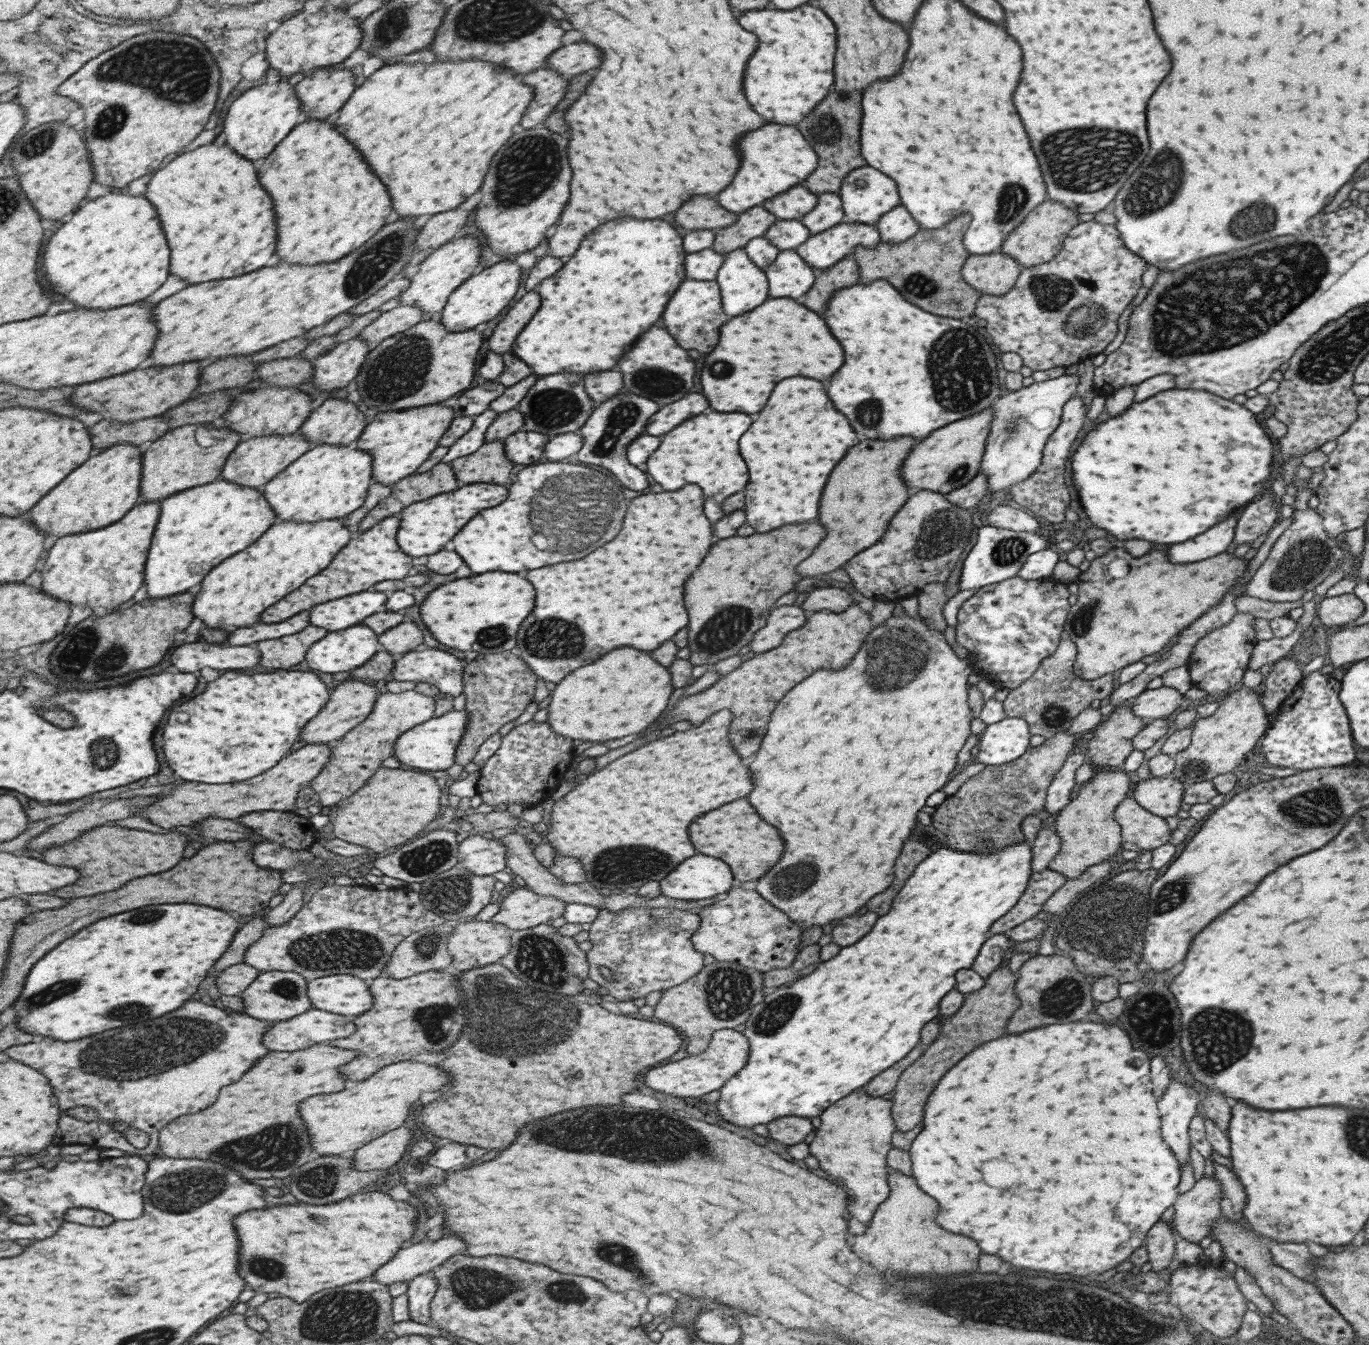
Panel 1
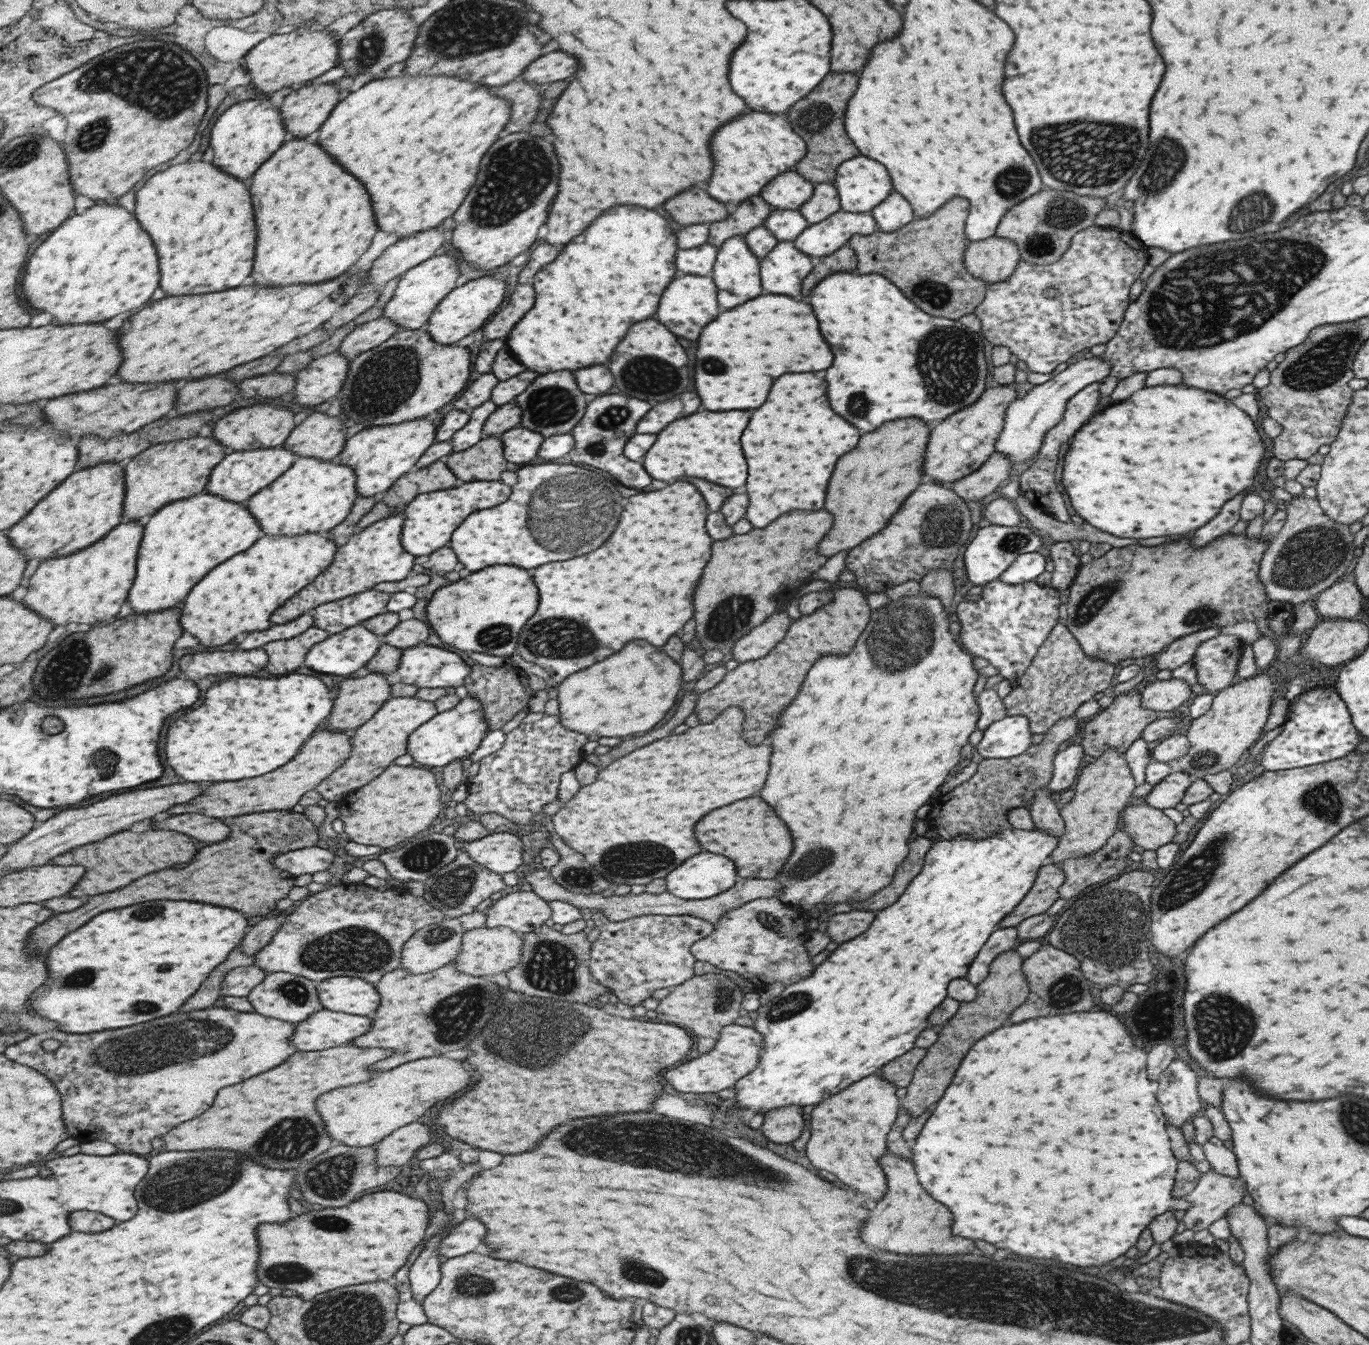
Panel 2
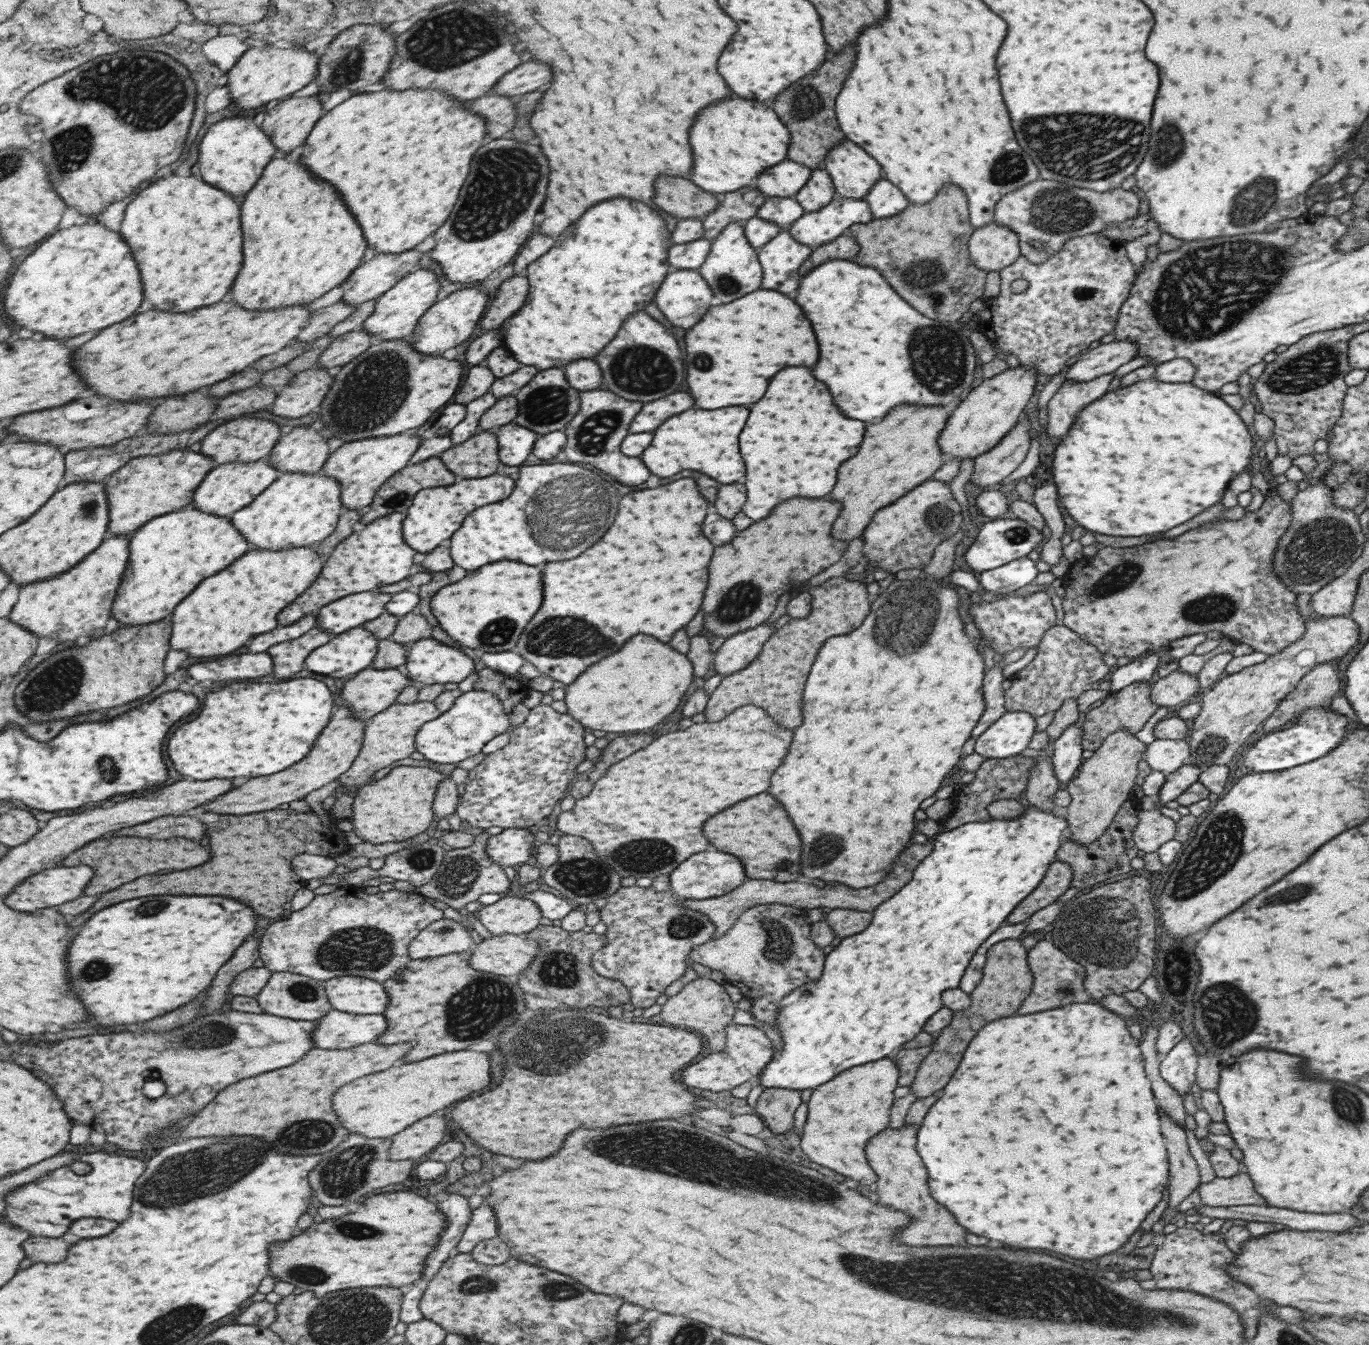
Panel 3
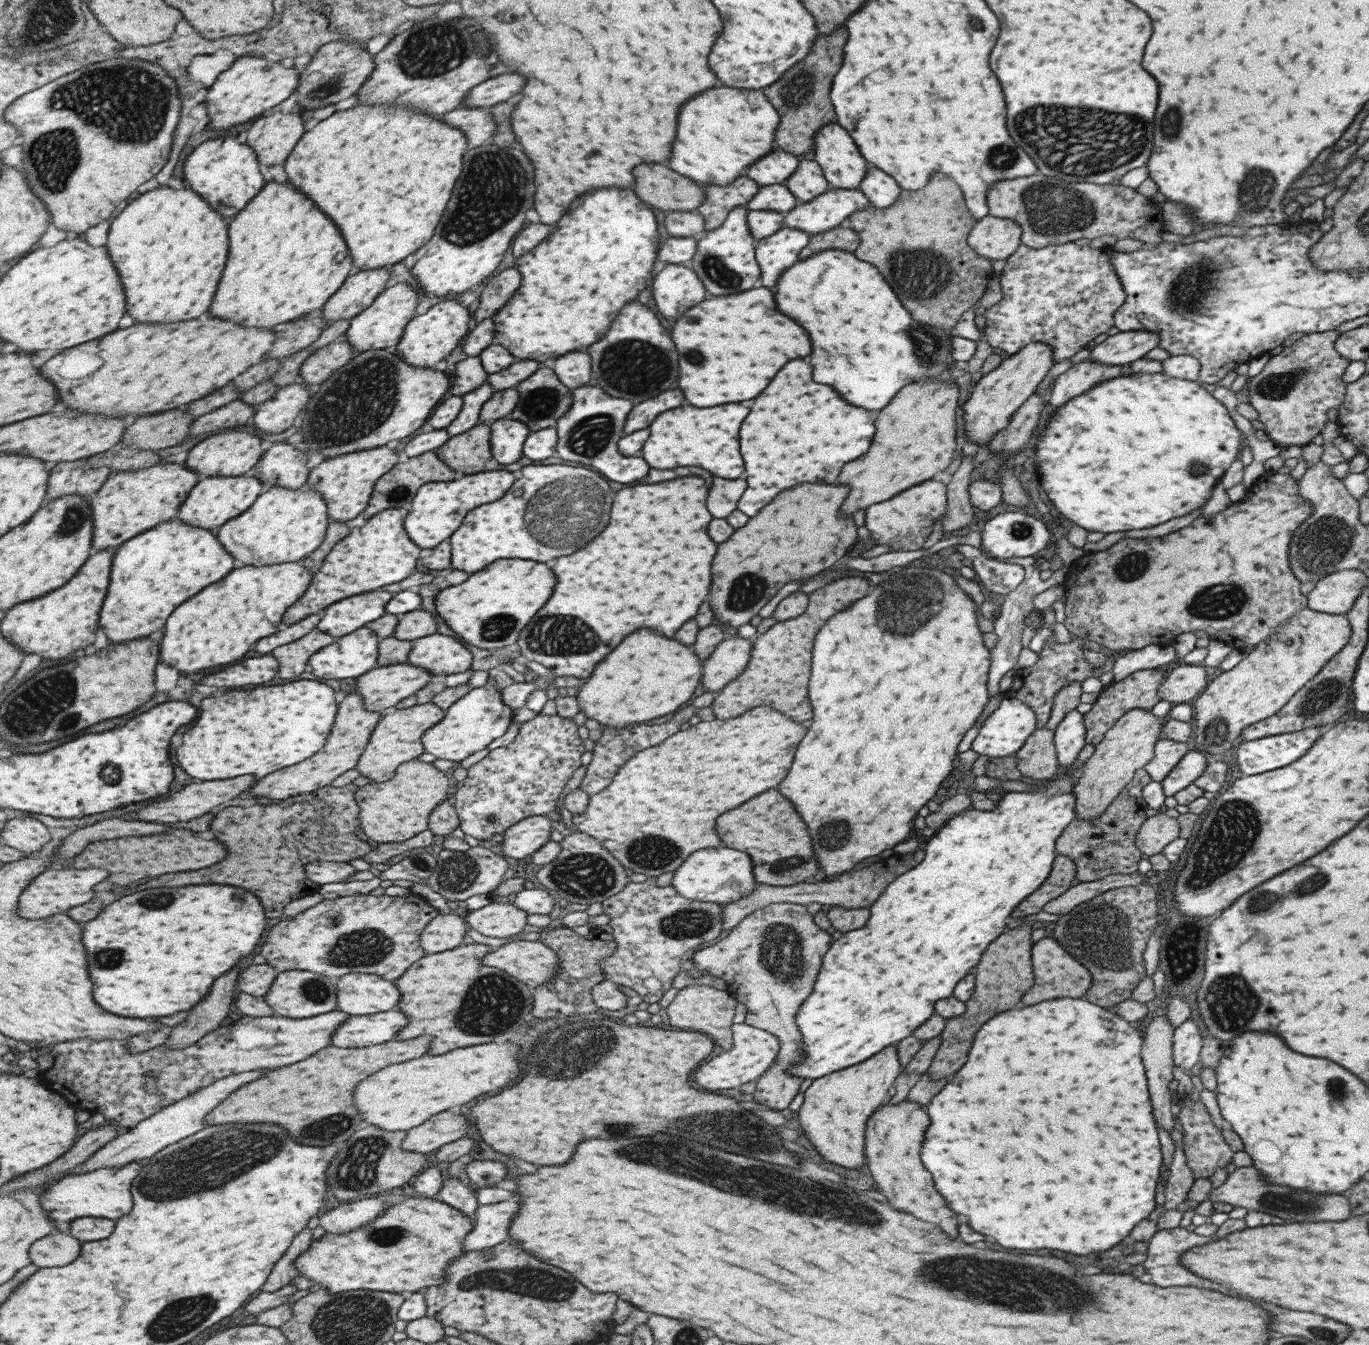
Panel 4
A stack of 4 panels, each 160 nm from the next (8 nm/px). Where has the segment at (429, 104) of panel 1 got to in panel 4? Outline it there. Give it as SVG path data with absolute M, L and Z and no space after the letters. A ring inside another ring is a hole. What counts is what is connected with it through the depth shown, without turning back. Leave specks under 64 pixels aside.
M358 104L356 107L345 111L326 114L325 119L322 119L315 127L301 137L301 140L284 163L284 170L288 175L288 182L293 182L299 190L303 190L311 200L315 200L315 204L325 214L329 214L329 218L335 220L335 224L339 226L339 230L345 236L345 242L347 242L347 246L349 246L349 250L352 252L352 259L358 270L373 270L374 268L383 268L384 266L397 264L405 256L413 254L418 248L425 245L429 238L431 238L439 218L441 218L441 212L443 212L443 208L445 208L445 204L449 200L451 188L453 188L454 182L461 172L462 154L467 148L469 147L466 144L465 135L460 130L451 128L442 120L439 120L438 116L429 116L422 112L415 112L401 104L390 104L389 106L383 106L382 104L363 106Z

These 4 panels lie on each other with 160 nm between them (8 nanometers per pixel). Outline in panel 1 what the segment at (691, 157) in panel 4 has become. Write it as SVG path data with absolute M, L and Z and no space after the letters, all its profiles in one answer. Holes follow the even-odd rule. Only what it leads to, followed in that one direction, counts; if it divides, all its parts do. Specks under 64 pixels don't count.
M763 124L761 128L743 134L737 142L737 150L741 156L739 170L735 172L733 180L717 194L719 206L735 214L760 205L765 199L786 191L794 184L802 184L817 164L815 151L793 125Z

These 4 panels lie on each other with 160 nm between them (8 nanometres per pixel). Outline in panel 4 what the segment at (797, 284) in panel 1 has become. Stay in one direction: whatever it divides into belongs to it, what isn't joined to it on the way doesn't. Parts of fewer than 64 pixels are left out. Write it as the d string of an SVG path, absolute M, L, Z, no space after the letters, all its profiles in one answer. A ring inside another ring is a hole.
M781 227L754 245L754 257L760 268L761 286L771 288L779 274L797 262L799 251L807 244L809 235L802 230Z

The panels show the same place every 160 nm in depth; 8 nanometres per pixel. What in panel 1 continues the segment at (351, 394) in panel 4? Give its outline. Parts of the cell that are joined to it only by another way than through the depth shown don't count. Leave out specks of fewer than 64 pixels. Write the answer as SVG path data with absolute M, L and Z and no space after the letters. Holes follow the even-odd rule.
M437 319L418 321L407 330L383 340L364 360L357 378L358 392L361 400L357 402L361 410L376 410L377 413L390 410L405 410L437 404L464 391L475 374L475 356L481 345L485 344L483 335L474 329L461 332L449 332Z

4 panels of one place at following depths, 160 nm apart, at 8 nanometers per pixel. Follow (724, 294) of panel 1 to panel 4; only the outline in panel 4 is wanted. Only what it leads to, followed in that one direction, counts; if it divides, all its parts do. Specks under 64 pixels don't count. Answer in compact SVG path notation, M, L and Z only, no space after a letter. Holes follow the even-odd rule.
M737 205L727 213L721 226L713 230L703 230L696 237L695 252L688 265L697 274L697 278L703 282L705 290L713 296L737 294L737 292L761 286L760 268L754 257L755 240L747 227L747 211L748 209L744 206Z

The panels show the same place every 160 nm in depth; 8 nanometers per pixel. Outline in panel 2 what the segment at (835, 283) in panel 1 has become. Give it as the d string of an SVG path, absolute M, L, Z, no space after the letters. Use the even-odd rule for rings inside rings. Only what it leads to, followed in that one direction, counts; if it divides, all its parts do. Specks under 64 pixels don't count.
M847 244L840 246L827 256L817 258L813 257L811 260L814 262L812 269L803 278L801 290L807 296L809 290L815 286L815 282L819 282L828 274L836 273L839 271L849 271L850 273L857 274L856 272L856 256L854 255L851 247Z

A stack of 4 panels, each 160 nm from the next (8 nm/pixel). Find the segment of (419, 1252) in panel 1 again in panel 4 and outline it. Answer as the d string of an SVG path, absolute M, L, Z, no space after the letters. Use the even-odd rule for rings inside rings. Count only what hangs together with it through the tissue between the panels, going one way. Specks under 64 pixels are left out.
M515 1200L497 1202L489 1206L479 1204L472 1217L475 1226L463 1240L464 1252L479 1251L505 1240L509 1222L517 1210L519 1210L519 1202Z

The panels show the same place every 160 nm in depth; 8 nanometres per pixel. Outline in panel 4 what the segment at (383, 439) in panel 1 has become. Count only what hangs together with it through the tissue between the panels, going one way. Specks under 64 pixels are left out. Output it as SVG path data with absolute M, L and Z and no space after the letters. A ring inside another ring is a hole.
M383 446L329 458L311 469L307 483L311 490L323 495L331 522L349 522L370 506L375 485L398 463L397 455L396 451Z

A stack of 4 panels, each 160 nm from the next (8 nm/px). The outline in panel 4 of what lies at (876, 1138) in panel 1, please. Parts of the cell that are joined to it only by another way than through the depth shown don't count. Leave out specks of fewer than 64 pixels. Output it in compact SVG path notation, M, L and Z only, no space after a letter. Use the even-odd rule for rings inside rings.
M895 1044L883 1048L863 1062L814 1078L803 1093L803 1102L796 1111L800 1130L811 1146L829 1162L857 1168L863 1164L863 1134L865 1121L881 1104L885 1104L887 1089L901 1070Z

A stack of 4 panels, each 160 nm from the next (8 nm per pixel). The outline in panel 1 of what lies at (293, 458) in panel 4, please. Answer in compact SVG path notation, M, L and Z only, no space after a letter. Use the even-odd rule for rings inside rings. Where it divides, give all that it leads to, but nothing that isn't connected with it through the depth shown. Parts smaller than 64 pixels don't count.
M329 398L311 413L300 432L313 445L350 446L362 437L367 423L357 403Z

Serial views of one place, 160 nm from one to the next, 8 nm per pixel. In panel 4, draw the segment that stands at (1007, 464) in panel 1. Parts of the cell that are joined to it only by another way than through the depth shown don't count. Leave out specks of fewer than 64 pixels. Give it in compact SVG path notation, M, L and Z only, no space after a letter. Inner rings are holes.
M1146 330L1118 331L1093 346L1090 356L1095 362L1121 367L1145 356L1159 342L1156 332Z

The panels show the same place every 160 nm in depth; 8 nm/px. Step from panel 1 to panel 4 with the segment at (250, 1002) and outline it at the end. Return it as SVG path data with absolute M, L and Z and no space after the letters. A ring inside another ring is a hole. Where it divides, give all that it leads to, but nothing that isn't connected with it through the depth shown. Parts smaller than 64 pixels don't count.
M290 970L278 973L274 986L266 994L266 1001L277 1014L289 1018L311 1018L320 1014L330 1013L338 1008L338 983L340 978L327 978L323 974L310 970Z

